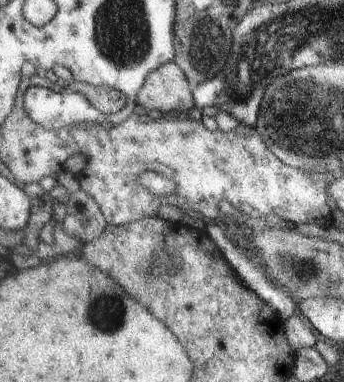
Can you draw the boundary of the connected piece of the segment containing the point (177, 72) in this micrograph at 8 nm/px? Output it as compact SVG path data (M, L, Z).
M175 61L163 65L147 77L147 83L141 89L137 103L143 105L147 111L161 111L165 117L183 111L187 113L189 109L197 107L193 85L189 83L185 69L181 69L181 65L177 65Z

